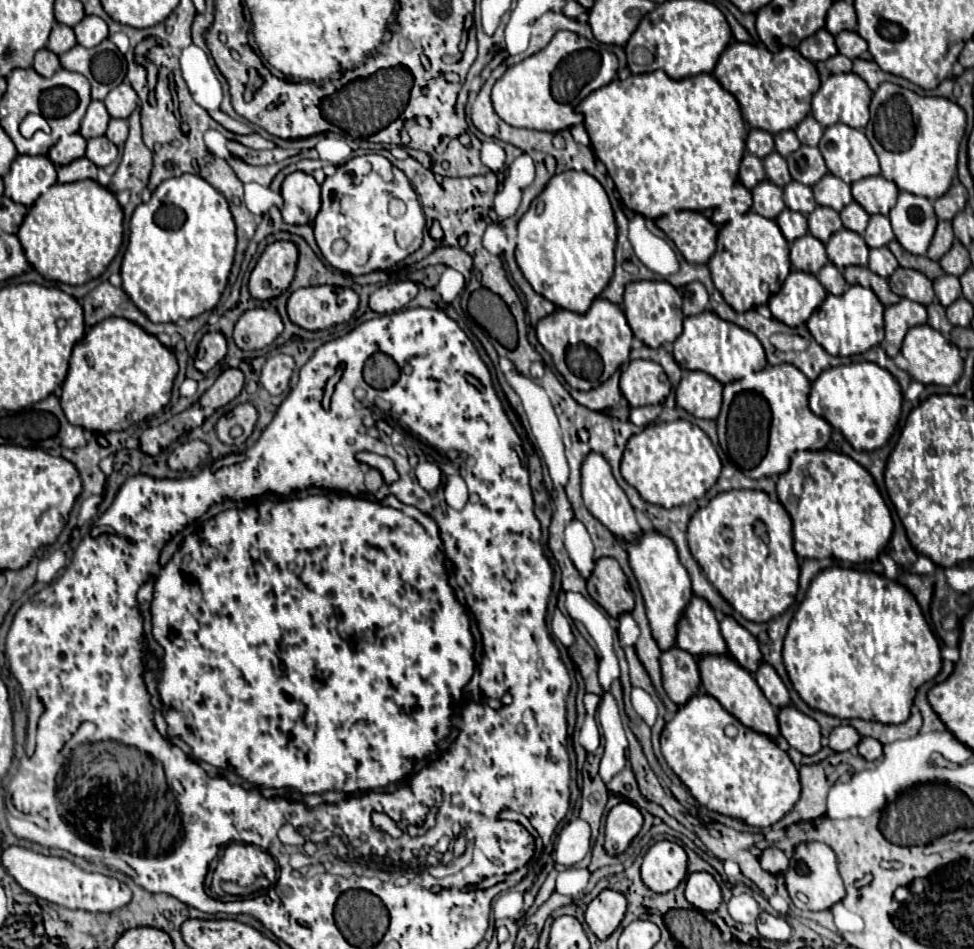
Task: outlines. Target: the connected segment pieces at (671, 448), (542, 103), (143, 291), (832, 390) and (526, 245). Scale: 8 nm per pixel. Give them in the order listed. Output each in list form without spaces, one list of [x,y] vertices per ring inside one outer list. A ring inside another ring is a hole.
[[[688,421],[654,423],[642,433],[632,435],[620,465],[622,477],[640,493],[646,503],[666,509],[702,499],[706,491],[718,481],[720,469],[720,457],[708,435]]]
[[[558,31],[546,49],[534,53],[518,65],[512,65],[492,89],[492,105],[502,121],[512,127],[526,127],[536,131],[562,131],[584,121],[576,113],[576,105],[592,91],[608,85],[618,71],[618,59],[606,51],[598,41],[588,41],[572,31]],[[564,61],[564,97],[552,95],[552,73]]]
[[[190,173],[180,175],[180,177],[172,177],[172,179],[164,181],[164,183],[160,183],[160,187],[152,193],[150,201],[138,205],[134,209],[134,213],[132,213],[130,239],[128,239],[128,247],[126,247],[124,259],[122,259],[122,289],[126,291],[130,301],[136,305],[136,309],[142,311],[152,323],[176,323],[178,319],[198,317],[198,315],[202,315],[206,311],[212,311],[218,305],[220,295],[222,295],[222,291],[226,287],[226,281],[228,281],[228,275],[230,275],[234,249],[236,249],[236,227],[234,227],[234,221],[232,221],[232,215],[230,215],[226,199],[216,189],[212,189],[212,185],[208,185],[208,181],[204,181],[202,177],[196,177],[196,175],[190,175]]]
[[[852,363],[826,369],[812,383],[810,409],[836,427],[856,451],[874,451],[888,443],[902,413],[898,381],[876,363]]]
[[[584,171],[554,175],[518,221],[516,261],[536,293],[554,305],[586,313],[614,273],[616,221],[602,185]]]

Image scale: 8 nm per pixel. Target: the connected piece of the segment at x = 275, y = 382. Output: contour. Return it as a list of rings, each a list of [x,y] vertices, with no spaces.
[[[284,353],[272,355],[262,367],[260,385],[270,395],[280,395],[280,393],[284,393],[288,389],[292,371],[294,371],[294,359],[290,355],[284,355]]]

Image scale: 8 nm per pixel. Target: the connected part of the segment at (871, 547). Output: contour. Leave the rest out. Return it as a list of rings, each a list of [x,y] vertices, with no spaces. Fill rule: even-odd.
[[[804,451],[794,453],[792,463],[786,473],[778,477],[776,483],[778,499],[792,517],[794,527],[794,551],[802,559],[824,559],[834,557],[850,563],[866,563],[878,559],[886,549],[892,535],[892,515],[882,499],[872,475],[858,465],[854,459],[834,451]]]

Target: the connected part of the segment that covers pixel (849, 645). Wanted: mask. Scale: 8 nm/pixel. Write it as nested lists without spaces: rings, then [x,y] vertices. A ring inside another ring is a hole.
[[[856,569],[820,571],[784,639],[784,665],[802,701],[840,719],[904,723],[918,687],[942,669],[940,645],[920,605],[898,581]]]

